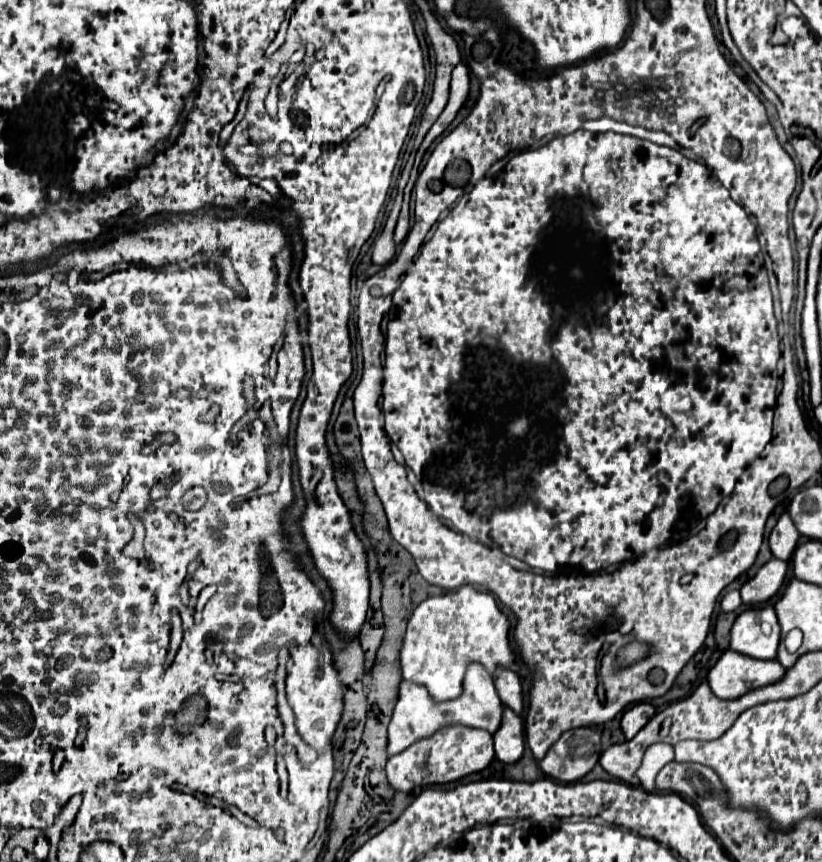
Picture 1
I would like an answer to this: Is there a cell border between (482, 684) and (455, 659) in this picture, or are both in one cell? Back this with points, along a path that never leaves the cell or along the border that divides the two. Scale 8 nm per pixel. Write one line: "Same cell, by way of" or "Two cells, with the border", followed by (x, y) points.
Two cells, with the border (442, 701), (455, 699), (458, 698), (458, 695), (461, 695), (465, 670), (467, 664), (470, 664), (472, 661), (480, 662), (493, 675)

